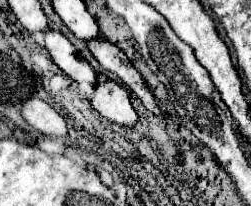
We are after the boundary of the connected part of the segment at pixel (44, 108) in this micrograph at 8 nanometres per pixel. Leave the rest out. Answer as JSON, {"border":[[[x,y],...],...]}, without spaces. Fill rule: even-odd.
{"border":[[[33,97],[29,101],[23,103],[21,113],[25,117],[25,121],[37,129],[39,133],[47,135],[47,137],[67,137],[67,123],[65,119],[45,101]]]}

